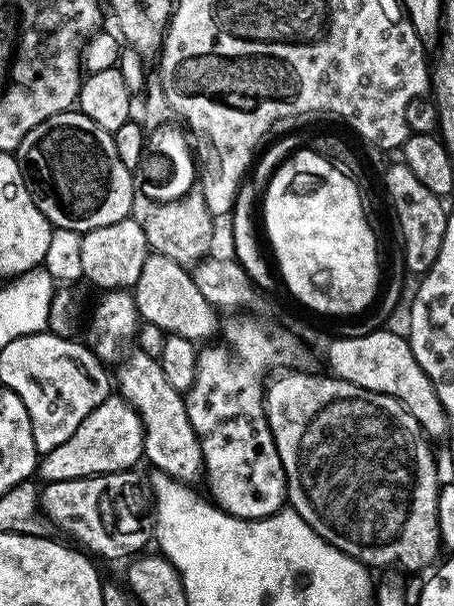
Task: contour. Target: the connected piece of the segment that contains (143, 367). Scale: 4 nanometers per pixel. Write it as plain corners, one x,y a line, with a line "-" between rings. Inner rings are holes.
139,351
133,353
126,362
123,360
117,366
119,369
118,377
116,373
116,385
117,388
118,385
122,388
119,389
121,397
133,406
142,420
142,425
146,428
144,431
145,460
147,462
150,460
165,476
173,477
175,481
201,482
204,477
202,448
190,422
183,394
176,387
172,387
172,383
168,383
162,370
161,360
154,360

